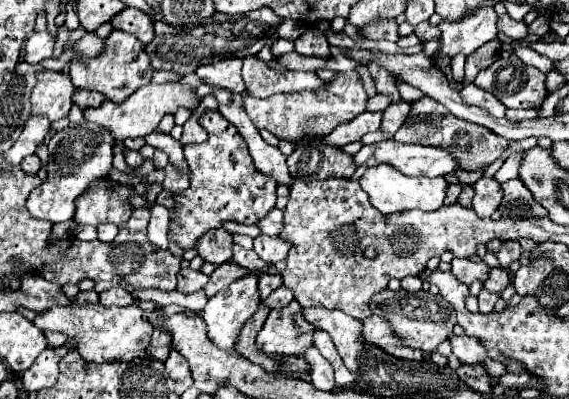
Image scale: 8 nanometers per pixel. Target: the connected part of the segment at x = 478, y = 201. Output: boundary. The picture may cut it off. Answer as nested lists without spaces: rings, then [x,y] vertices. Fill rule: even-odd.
[[[479,178],[475,184],[475,198],[473,198],[473,210],[481,218],[489,218],[501,204],[503,190],[495,178]]]

